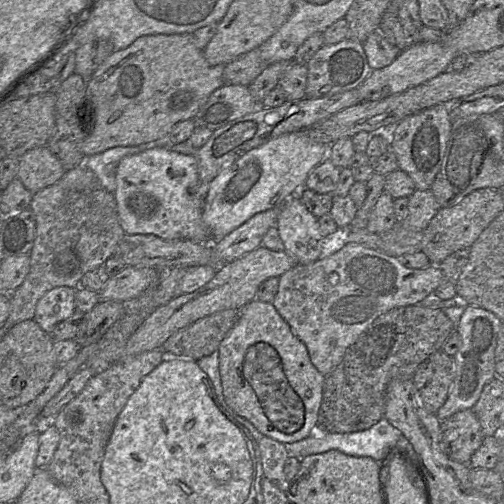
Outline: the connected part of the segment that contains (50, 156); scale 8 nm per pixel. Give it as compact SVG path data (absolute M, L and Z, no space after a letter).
M47 146L37 147L19 158L17 178L31 193L57 183L66 170Z

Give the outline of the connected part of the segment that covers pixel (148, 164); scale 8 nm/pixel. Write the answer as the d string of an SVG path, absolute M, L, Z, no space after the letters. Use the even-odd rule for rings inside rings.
M155 147L125 156L116 170L114 197L120 225L129 235L154 235L164 240L190 240L212 243L210 231L203 221L203 204L209 185L200 184L198 163L193 155L184 155L166 147Z

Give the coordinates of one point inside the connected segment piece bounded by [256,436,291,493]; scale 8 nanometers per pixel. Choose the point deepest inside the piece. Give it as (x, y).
(274, 454)

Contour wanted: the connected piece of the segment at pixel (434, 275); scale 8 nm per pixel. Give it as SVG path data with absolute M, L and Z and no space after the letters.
M347 242L329 257L306 265L296 264L280 276L278 291L272 304L292 332L305 344L312 364L326 376L340 364L347 349L376 318L394 308L419 303L434 293L444 281L446 278L438 265L429 265L423 269L407 268L397 257Z

